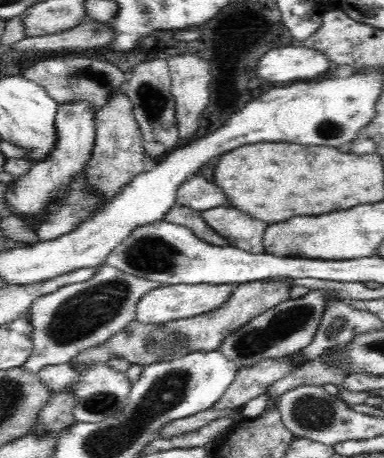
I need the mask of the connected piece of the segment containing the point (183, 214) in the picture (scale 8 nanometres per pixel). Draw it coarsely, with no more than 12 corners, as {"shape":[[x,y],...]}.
{"shape":[[175,204],[164,222],[185,226],[197,238],[223,247],[226,238],[205,223],[201,211]]}

